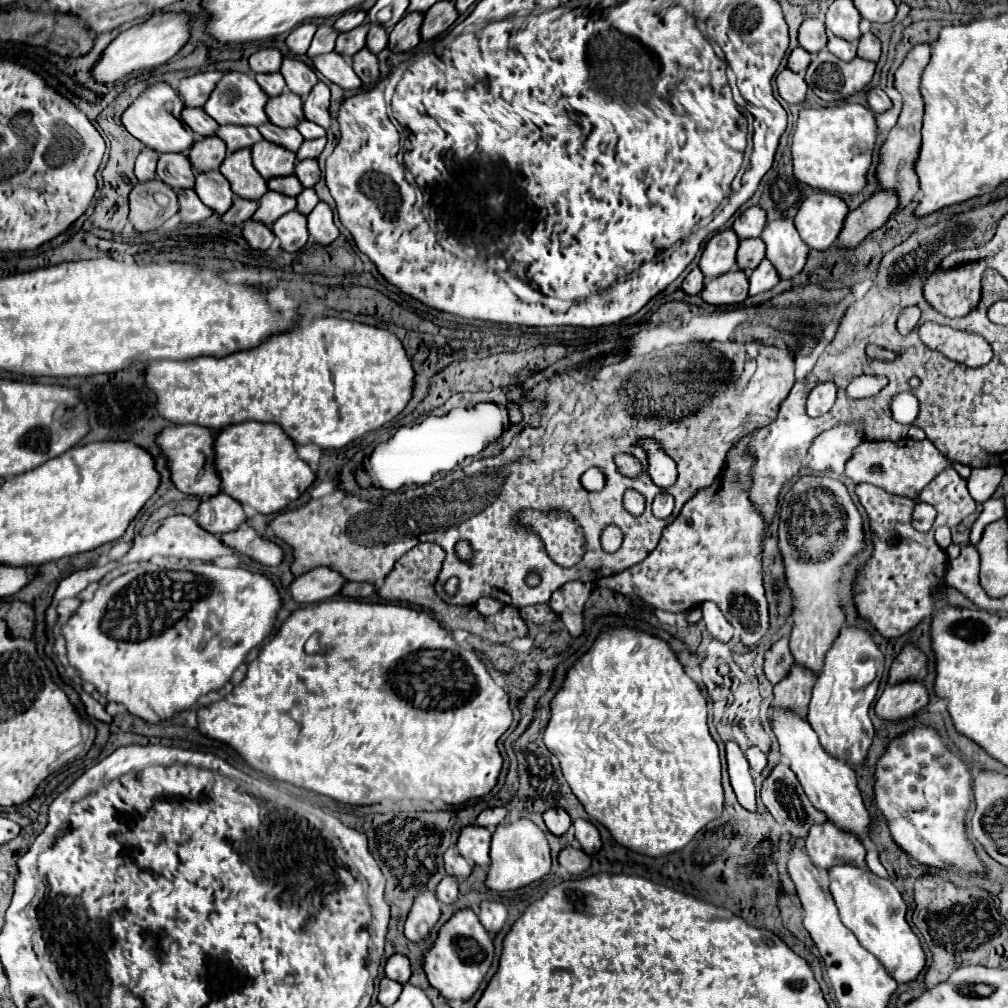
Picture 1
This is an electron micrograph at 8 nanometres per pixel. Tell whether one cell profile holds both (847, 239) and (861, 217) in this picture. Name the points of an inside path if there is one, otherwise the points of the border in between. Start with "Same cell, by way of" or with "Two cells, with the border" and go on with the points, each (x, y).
Same cell, by way of (852, 225)

